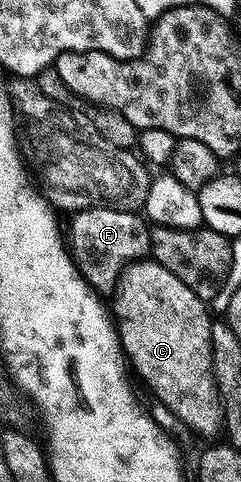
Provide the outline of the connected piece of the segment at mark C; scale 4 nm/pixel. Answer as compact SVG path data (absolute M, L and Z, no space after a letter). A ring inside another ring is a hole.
M136 260L123 270L115 284L115 301L110 301L109 308L134 375L155 391L156 398L185 427L203 436L222 433L225 421L211 362L213 317L207 313L208 305L156 260Z

